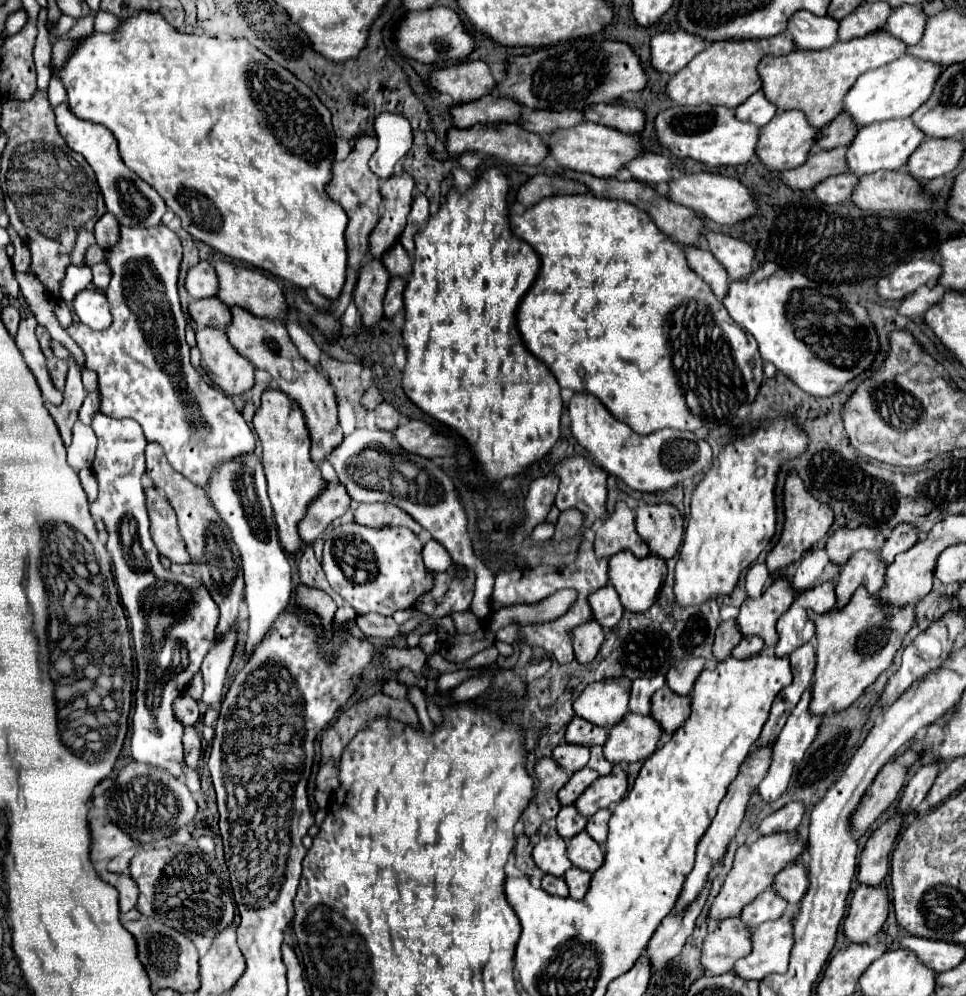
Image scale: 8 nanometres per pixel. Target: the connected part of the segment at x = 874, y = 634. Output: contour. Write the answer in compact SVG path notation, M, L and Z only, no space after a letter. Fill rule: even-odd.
M859 588L843 610L833 610L833 614L809 612L817 640L817 666L809 706L811 714L823 716L827 710L833 710L835 714L847 710L847 706L851 706L863 690L891 666L903 636L913 626L913 608L915 606L893 610L883 604L879 596L869 596L867 590Z

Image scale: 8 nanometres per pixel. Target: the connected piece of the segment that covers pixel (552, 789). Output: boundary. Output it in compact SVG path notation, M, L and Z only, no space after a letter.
M541 758L535 764L537 788L535 796L529 800L527 810L523 810L521 820L525 824L525 834L531 838L539 832L539 826L557 816L561 804L557 800L559 788L563 788L569 780L567 772L555 764L553 758Z

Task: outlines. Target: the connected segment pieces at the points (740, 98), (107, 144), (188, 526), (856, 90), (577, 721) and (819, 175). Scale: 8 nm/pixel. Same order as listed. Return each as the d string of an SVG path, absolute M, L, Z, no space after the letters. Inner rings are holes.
M779 34L775 38L757 38L757 40L721 40L707 46L699 52L679 74L671 76L667 84L667 94L673 102L683 106L697 106L697 104L723 104L735 110L743 104L751 94L761 88L761 76L757 72L757 64L763 56L779 56L793 50L793 40L789 34Z
M67 102L59 104L55 108L55 120L57 120L57 128L61 132L61 136L65 138L65 142L79 154L85 156L85 160L91 164L99 188L103 192L103 198L107 202L107 210L115 214L115 218L119 220L121 226L139 226L139 228L151 228L157 226L161 222L161 216L167 212L167 206L163 202L163 198L147 184L143 182L139 176L135 176L131 170L127 170L127 166L123 164L119 150L117 150L117 140L113 136L113 132L101 124L93 124L87 120L77 118Z
M157 442L147 444L145 456L147 456L147 474L149 474L149 478L157 484L157 488L161 488L167 494L167 500L171 502L171 506L177 512L179 530L181 530L181 536L183 536L183 540L187 544L187 552L191 556L191 562L205 564L207 572L213 578L209 592L211 592L211 598L217 602L217 606L221 610L221 618L219 618L219 624L217 624L217 630L215 630L215 638L221 638L237 622L239 604L243 600L243 590L245 590L241 558L239 558L237 548L235 548L235 544L231 540L227 524L219 518L219 514L215 514L215 508L211 508L211 502L209 502L205 490L195 486L193 482L189 482L185 476L177 474L171 468L171 464L165 458L163 448Z
M907 52L895 62L889 62L877 70L869 70L863 76L859 76L855 86L847 92L847 98L843 100L845 112L849 112L859 126L911 116L923 102L931 98L943 70L945 66L931 60L923 60Z
M575 716L565 730L565 742L569 742L569 744L583 744L583 746L599 744L599 746L603 746L605 738L607 738L605 728L595 726L579 716Z
M839 146L833 150L817 150L809 154L803 166L781 172L781 178L787 186L797 188L797 190L815 188L825 178L847 172L845 152L847 152L847 146Z

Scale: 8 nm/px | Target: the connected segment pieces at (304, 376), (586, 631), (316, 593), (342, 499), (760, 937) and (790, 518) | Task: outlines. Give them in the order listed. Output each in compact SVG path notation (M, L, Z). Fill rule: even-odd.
M239 306L231 308L231 316L233 320L227 326L229 342L235 346L239 354L249 358L249 362L253 362L255 368L267 370L277 382L279 390L299 404L309 428L309 436L311 436L311 458L315 464L319 464L323 458L327 458L327 454L331 454L331 446L337 446L343 440L343 432L337 420L337 402L335 402L333 386L321 372L317 372L315 366L311 366L297 352L295 344L291 342L287 334L287 328L281 322L275 322L275 320L269 322L265 318L253 316L251 312Z
M589 620L571 630L571 642L575 660L581 664L589 664L597 656L597 650L603 642L603 628L595 620Z
M303 584L297 590L297 602L299 602L299 606L317 612L323 618L327 638L331 638L329 630L331 630L331 620L333 620L333 614L337 610L337 604L323 590L315 590L315 588L309 588L309 586L303 586Z
M333 482L327 486L327 490L309 506L307 518L299 524L301 538L309 544L313 542L335 518L343 516L349 508L351 498L347 490L343 490L341 482Z
M793 916L763 922L753 930L753 952L735 964L735 972L747 980L761 980L767 974L787 970L793 948Z
M789 474L785 482L785 524L781 540L775 544L775 548L767 554L767 568L769 572L781 570L793 562L797 562L803 552L813 548L823 536L827 536L827 530L833 524L833 510L829 506L823 506L823 502L811 498L811 494L805 490L803 480L797 474Z

